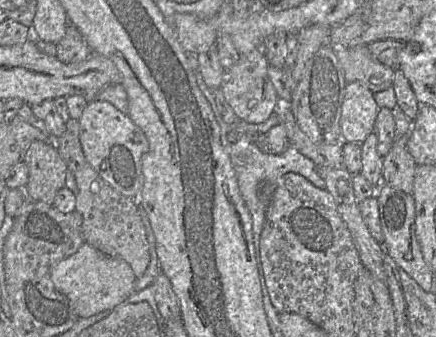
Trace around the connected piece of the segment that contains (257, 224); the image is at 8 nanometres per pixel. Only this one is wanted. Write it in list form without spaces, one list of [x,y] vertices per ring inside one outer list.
[[[198,69],[195,71],[197,78],[197,83],[209,101],[215,118],[220,126],[220,139],[223,147],[230,156],[233,168],[236,172],[237,182],[240,189],[242,198],[250,212],[252,220],[252,232],[253,232],[253,242],[255,246],[255,254],[257,259],[257,267],[260,266],[258,242],[260,238],[261,231],[263,229],[265,220],[265,211],[267,206],[265,206],[258,198],[257,188],[260,182],[270,182],[276,187],[279,178],[288,172],[293,172],[302,175],[308,181],[310,181],[314,186],[320,189],[325,189],[325,182],[319,175],[317,171],[317,166],[305,155],[301,154],[291,143],[285,148],[280,154],[267,154],[262,152],[258,147],[258,138],[260,135],[266,133],[271,127],[280,123],[279,116],[277,113],[272,113],[267,120],[261,123],[252,124],[247,123],[241,119],[237,119],[232,124],[227,124],[223,121],[222,117],[219,115],[216,102],[214,98],[214,92],[210,89],[202,79],[201,74]]]

